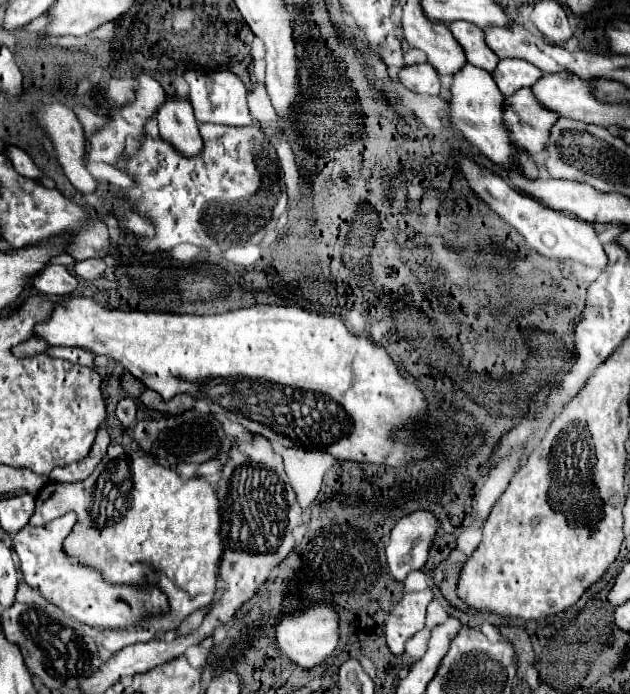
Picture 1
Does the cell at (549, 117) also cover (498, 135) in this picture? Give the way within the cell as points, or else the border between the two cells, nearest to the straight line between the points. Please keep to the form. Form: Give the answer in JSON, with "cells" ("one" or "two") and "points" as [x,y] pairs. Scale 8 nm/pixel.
{"cells":"two","points":[[506,98],[504,102],[504,120],[508,130],[511,130],[511,139],[517,147],[520,147],[524,152],[527,152],[532,158],[537,160]]}

